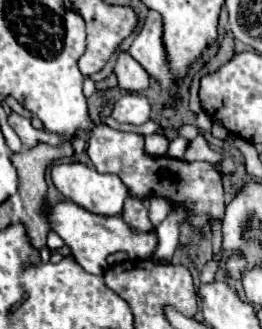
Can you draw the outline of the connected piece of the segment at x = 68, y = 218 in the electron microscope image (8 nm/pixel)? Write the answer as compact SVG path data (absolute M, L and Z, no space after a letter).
M70 199L58 201L56 205L48 205L46 217L48 217L52 231L56 231L64 239L64 243L72 249L72 257L82 265L82 269L86 269L88 273L94 273L94 275L102 275L106 271L106 267L108 267L106 257L110 253L126 251L130 259L148 259L148 257L152 257L152 251L158 241L154 231L150 231L150 233L130 231L130 227L120 217L96 215L96 213L86 211L84 207L76 205Z

